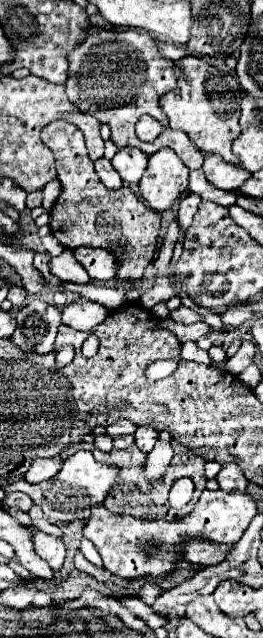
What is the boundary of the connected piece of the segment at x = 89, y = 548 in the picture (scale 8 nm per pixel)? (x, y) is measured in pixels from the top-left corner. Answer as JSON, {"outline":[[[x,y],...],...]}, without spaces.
{"outline":[[[83,537],[83,541],[81,541],[81,547],[79,547],[81,551],[83,551],[83,555],[93,563],[93,565],[97,565],[97,567],[103,567],[103,561],[101,561],[101,555],[99,555],[99,551],[95,549],[95,545],[89,541],[89,539],[85,539]]]}

